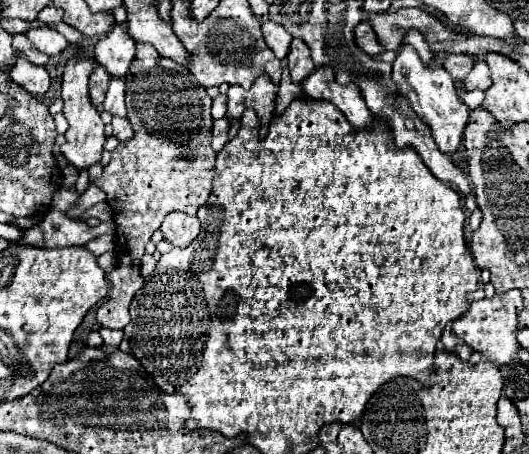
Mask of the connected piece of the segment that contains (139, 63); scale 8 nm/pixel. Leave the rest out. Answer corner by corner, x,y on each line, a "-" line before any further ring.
144,43
136,45
136,59
132,61
126,79
126,107
128,119
134,127
134,137
112,151
112,161
104,167
102,177
94,181
94,185
104,189
108,195
106,201
114,213
118,243
118,267
108,273
108,281
112,285
110,297
100,305
96,315
98,323
108,329
122,329
130,321
130,301
144,283
140,275
144,245
170,211
196,215
198,207
202,207
210,197
216,161
216,153
210,147
212,99
206,95
206,89
198,85
186,69
170,59
158,57
154,47
144,47

